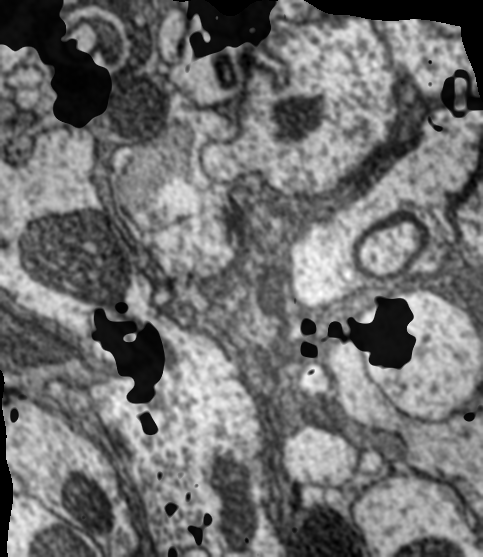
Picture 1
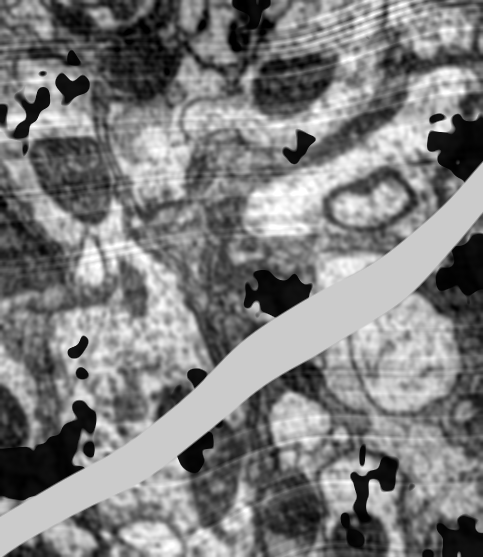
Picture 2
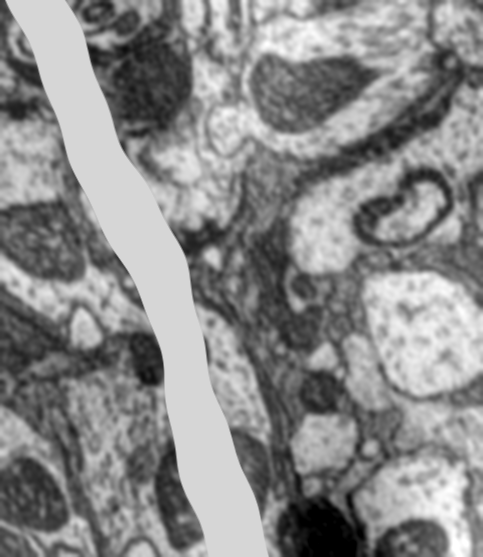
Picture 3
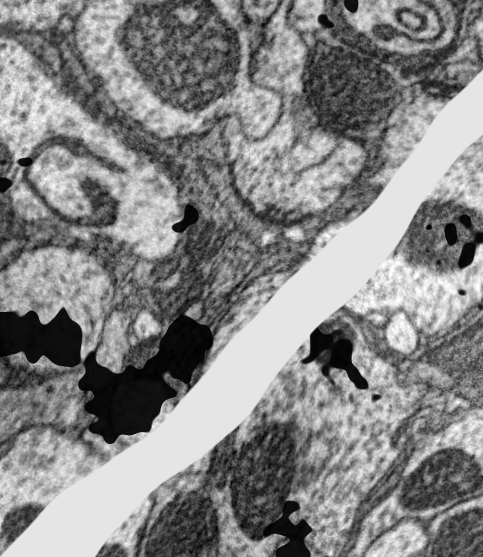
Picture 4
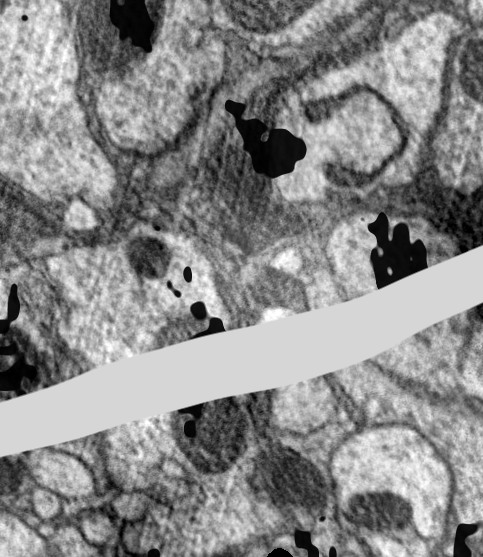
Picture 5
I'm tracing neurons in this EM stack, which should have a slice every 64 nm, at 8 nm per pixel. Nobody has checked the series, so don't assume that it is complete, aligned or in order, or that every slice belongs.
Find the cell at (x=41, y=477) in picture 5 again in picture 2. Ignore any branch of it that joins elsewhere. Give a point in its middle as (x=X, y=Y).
(x=69, y=540)

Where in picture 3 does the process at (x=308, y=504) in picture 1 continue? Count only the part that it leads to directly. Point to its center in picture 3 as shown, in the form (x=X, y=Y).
(x=312, y=488)

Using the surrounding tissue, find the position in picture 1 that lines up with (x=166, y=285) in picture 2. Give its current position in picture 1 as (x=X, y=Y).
(x=215, y=362)

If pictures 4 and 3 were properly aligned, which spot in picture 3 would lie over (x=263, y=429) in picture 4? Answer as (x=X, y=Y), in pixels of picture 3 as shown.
(x=248, y=431)

